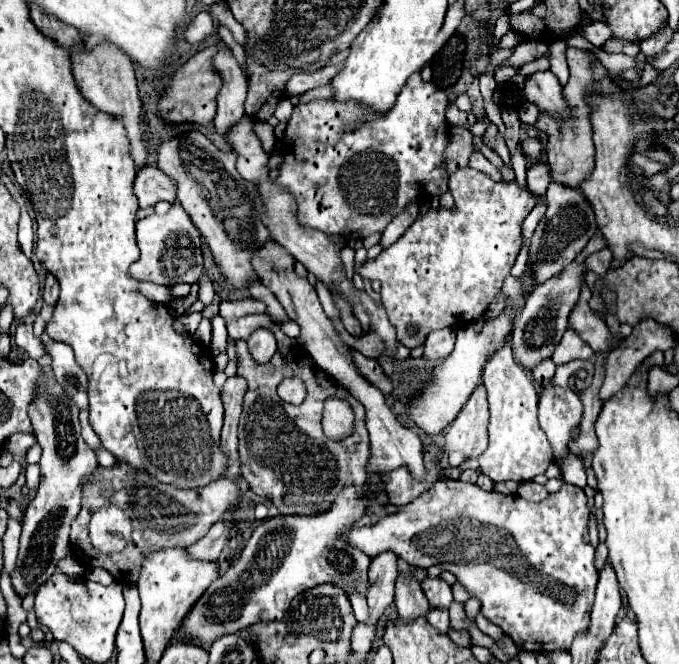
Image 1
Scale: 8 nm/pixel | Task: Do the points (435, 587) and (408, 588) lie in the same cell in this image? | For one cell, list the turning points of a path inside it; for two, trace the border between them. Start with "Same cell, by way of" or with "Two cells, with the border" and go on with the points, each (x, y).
Two cells, with the border (420, 584), (422, 591), (425, 593), (426, 599), (429, 601), (429, 604), (431, 605), (431, 608)

